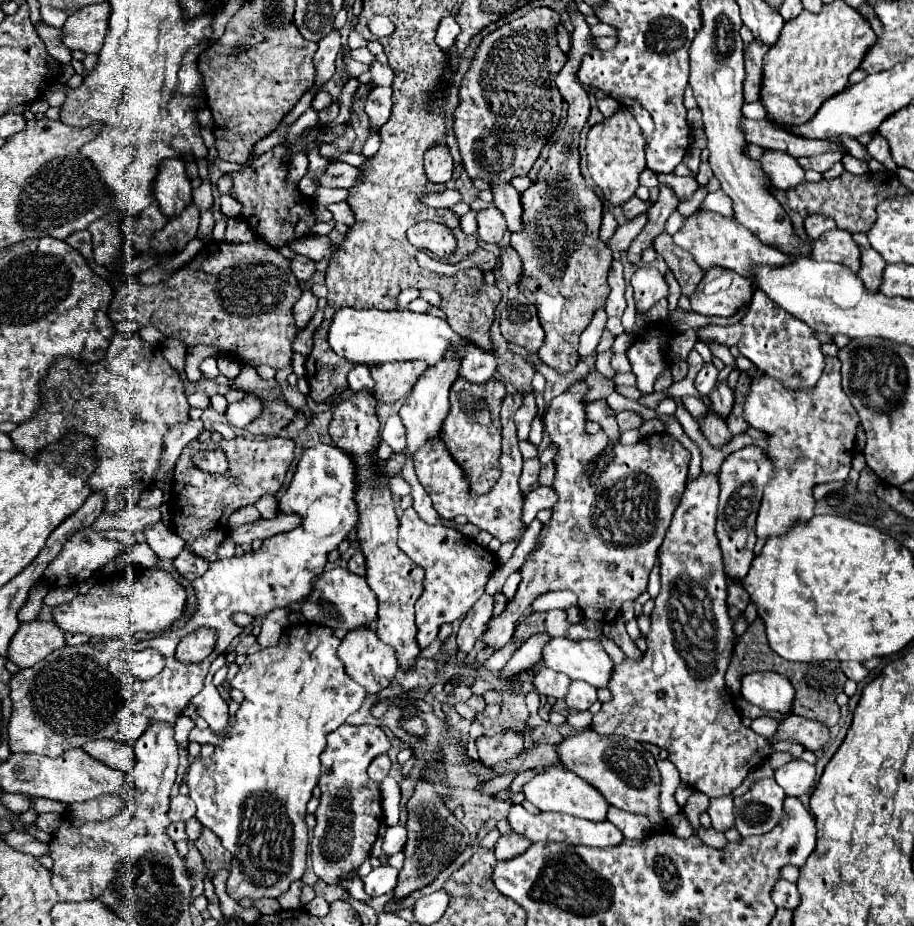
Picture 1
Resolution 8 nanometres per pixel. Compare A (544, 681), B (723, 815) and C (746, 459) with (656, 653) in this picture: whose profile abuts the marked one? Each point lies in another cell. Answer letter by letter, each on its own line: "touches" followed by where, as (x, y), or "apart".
A: apart
B: touches (721, 797)
C: touches (715, 528)

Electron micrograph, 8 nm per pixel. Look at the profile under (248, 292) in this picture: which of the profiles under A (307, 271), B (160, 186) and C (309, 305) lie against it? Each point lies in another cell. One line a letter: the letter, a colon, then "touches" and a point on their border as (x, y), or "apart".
A: touches (292, 271)
B: apart
C: touches (293, 314)

